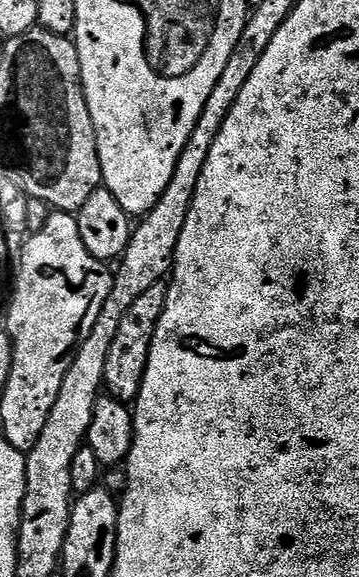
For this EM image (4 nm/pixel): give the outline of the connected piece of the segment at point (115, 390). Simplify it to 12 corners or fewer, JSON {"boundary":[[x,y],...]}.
{"boundary":[[152,285],[120,321],[105,390],[137,400],[168,302]]}

